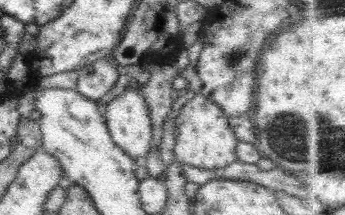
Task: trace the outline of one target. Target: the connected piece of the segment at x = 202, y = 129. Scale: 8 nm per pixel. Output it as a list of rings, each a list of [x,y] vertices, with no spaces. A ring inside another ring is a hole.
[[[188,65],[179,74],[179,77],[188,81],[187,89],[194,92],[195,96],[180,109],[179,116],[174,119],[174,137],[176,142],[174,153],[176,159],[180,163],[209,169],[209,171],[234,163],[237,160],[236,146],[238,141],[229,126],[228,117],[218,105],[200,94],[202,82],[195,67]]]

